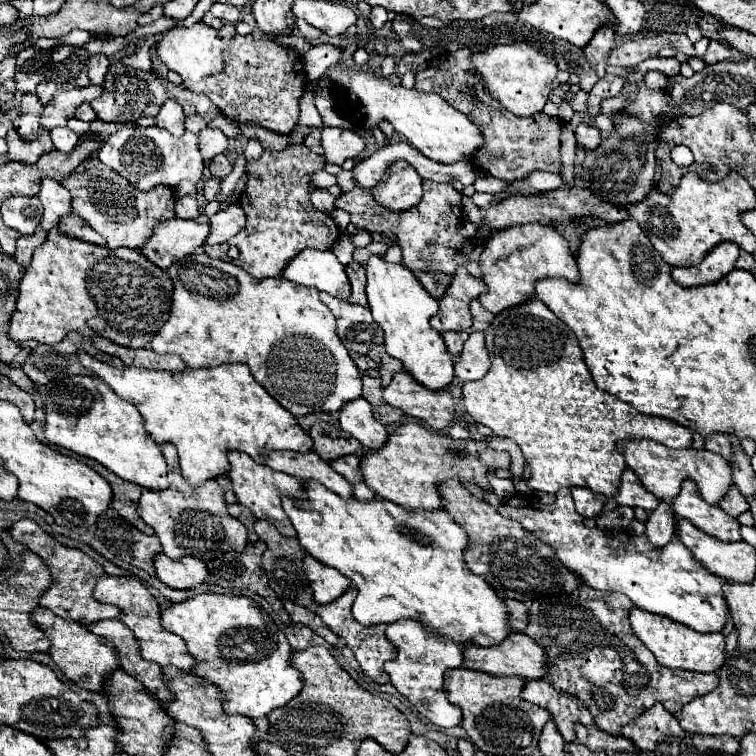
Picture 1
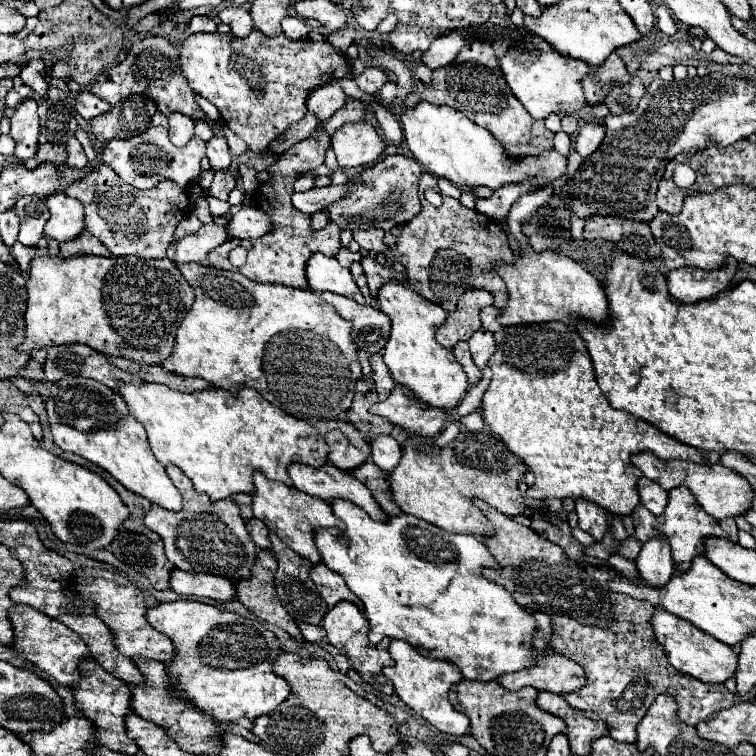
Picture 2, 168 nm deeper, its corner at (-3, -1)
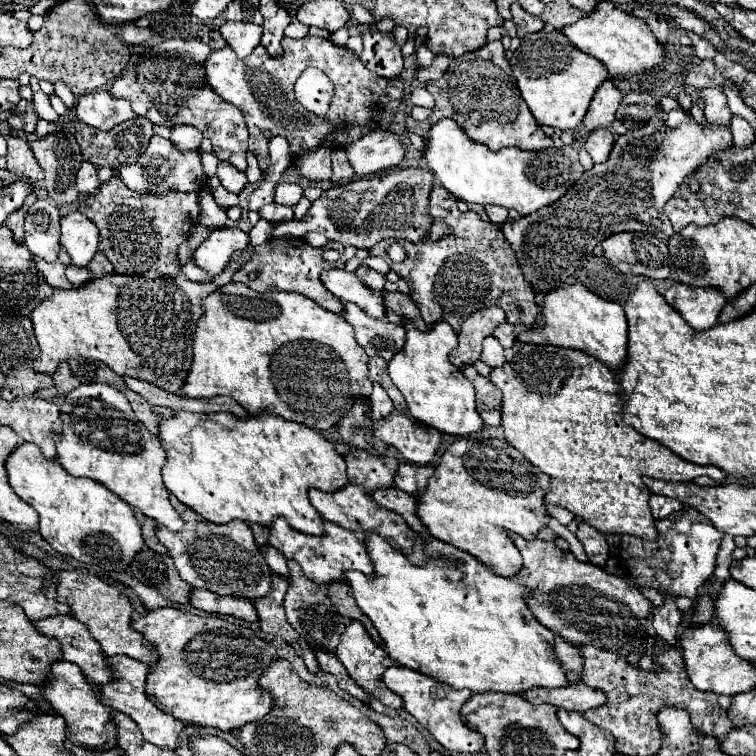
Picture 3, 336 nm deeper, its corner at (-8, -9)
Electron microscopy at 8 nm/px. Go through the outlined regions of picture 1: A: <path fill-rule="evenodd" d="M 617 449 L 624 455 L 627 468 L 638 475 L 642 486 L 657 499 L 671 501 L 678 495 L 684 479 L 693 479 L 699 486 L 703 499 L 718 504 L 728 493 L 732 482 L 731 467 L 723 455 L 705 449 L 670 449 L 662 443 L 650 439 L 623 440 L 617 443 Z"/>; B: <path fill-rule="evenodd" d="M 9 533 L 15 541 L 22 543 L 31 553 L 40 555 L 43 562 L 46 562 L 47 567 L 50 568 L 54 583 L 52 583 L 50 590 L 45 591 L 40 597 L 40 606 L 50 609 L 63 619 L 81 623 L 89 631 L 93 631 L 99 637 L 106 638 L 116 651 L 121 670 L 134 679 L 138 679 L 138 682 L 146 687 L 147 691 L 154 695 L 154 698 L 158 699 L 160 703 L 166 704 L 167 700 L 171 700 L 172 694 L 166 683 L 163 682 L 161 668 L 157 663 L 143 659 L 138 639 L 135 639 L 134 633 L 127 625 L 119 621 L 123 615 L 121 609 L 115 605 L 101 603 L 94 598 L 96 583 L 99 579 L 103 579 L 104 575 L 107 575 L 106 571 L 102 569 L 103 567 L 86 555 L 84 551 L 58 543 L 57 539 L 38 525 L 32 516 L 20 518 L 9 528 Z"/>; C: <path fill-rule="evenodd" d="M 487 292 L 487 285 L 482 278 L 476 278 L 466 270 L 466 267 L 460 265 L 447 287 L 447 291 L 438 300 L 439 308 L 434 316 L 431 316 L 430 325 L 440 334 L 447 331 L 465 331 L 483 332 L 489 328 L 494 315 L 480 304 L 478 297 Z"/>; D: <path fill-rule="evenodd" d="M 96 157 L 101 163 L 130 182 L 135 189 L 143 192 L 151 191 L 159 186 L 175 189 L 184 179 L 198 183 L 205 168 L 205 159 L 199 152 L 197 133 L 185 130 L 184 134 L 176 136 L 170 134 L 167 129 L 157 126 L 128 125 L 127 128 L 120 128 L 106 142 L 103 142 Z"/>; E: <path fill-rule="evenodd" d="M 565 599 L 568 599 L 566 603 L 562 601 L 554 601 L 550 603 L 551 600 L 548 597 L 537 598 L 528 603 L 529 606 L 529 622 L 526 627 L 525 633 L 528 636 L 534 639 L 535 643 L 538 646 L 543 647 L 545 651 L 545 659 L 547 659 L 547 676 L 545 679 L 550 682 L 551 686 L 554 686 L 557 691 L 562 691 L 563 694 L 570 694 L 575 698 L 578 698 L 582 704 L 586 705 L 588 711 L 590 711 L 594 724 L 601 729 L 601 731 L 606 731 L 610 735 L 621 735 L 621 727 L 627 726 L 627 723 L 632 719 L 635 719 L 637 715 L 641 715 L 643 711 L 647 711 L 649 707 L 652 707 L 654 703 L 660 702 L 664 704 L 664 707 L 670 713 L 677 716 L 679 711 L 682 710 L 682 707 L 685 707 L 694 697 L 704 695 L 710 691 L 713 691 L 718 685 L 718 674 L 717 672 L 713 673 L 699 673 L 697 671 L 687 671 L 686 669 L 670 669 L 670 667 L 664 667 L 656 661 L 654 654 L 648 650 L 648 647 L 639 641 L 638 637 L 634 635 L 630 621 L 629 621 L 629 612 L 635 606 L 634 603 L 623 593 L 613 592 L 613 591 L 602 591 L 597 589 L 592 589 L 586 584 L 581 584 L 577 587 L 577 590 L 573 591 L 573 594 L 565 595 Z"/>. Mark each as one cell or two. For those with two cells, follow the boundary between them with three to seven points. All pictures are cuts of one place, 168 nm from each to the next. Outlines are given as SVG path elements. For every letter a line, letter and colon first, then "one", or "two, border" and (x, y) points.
A: one
B: two, border (118, 620), (116, 618), (98, 620), (86, 627)
C: two, border (476, 300), (474, 299), (468, 305), (472, 318), (470, 330)
D: one
E: one

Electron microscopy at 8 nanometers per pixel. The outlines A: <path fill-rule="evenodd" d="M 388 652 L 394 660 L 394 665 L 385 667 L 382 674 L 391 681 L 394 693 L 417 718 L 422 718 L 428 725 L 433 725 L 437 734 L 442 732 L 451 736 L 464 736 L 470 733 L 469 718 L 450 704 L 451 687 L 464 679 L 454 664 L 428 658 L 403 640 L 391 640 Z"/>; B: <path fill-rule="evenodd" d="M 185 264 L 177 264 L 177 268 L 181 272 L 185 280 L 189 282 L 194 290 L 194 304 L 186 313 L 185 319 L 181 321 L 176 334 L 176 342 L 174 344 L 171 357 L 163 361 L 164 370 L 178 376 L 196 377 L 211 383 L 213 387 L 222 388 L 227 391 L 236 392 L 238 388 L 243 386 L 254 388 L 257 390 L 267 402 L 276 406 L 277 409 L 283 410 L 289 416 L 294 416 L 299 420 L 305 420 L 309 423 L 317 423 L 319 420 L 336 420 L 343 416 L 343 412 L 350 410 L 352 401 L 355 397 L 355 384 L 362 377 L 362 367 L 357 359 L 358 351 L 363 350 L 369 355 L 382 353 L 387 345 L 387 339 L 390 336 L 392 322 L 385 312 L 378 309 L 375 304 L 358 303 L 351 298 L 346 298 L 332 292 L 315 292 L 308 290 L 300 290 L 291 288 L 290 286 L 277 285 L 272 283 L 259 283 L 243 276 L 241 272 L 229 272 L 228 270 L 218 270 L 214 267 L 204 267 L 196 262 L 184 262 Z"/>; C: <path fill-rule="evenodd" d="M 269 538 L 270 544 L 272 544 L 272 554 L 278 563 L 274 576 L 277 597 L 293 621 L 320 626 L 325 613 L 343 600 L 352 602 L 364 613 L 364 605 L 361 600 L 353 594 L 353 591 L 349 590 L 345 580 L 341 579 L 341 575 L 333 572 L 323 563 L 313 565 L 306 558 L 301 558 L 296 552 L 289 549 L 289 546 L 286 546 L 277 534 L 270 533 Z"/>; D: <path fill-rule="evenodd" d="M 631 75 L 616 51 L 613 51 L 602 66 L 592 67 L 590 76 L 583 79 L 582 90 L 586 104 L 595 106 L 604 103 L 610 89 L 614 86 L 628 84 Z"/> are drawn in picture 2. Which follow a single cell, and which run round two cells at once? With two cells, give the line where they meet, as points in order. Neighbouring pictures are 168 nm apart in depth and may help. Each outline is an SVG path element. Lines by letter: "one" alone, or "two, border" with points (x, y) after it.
A: one
B: two, border (320, 293), (320, 296), (352, 325), (350, 335), (354, 346), (358, 350)
C: two, border (314, 565), (310, 570), (309, 576), (329, 609)
D: one

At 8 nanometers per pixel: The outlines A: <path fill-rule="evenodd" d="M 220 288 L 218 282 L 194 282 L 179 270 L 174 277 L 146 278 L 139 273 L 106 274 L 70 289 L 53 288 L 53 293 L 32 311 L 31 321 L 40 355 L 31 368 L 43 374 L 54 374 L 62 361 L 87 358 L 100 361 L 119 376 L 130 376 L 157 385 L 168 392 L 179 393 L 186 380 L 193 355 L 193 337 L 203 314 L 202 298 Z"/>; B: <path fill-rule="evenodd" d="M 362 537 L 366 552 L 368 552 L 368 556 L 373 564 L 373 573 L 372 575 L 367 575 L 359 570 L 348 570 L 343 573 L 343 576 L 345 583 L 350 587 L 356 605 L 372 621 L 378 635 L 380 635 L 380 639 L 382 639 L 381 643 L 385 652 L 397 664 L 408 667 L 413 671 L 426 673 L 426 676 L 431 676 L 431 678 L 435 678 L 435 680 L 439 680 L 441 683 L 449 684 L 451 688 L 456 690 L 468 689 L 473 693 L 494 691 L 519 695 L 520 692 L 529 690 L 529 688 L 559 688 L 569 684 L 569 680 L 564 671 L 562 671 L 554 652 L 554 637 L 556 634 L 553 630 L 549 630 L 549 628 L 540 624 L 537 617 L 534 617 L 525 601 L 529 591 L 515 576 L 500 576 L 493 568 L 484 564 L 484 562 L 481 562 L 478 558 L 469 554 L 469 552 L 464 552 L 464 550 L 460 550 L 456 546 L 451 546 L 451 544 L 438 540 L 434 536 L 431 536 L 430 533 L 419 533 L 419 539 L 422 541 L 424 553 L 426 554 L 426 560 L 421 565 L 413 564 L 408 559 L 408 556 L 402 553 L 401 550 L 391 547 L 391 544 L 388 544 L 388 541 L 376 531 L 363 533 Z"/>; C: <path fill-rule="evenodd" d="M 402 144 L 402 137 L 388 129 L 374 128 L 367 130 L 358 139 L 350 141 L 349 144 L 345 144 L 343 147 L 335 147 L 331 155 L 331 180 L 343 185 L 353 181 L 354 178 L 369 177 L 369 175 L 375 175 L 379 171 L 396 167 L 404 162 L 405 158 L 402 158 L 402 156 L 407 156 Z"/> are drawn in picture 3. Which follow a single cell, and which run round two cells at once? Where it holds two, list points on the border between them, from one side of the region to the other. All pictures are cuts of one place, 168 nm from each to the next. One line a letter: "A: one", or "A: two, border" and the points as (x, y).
A: one
B: one
C: two, border (343, 147), (349, 162), (355, 177)

